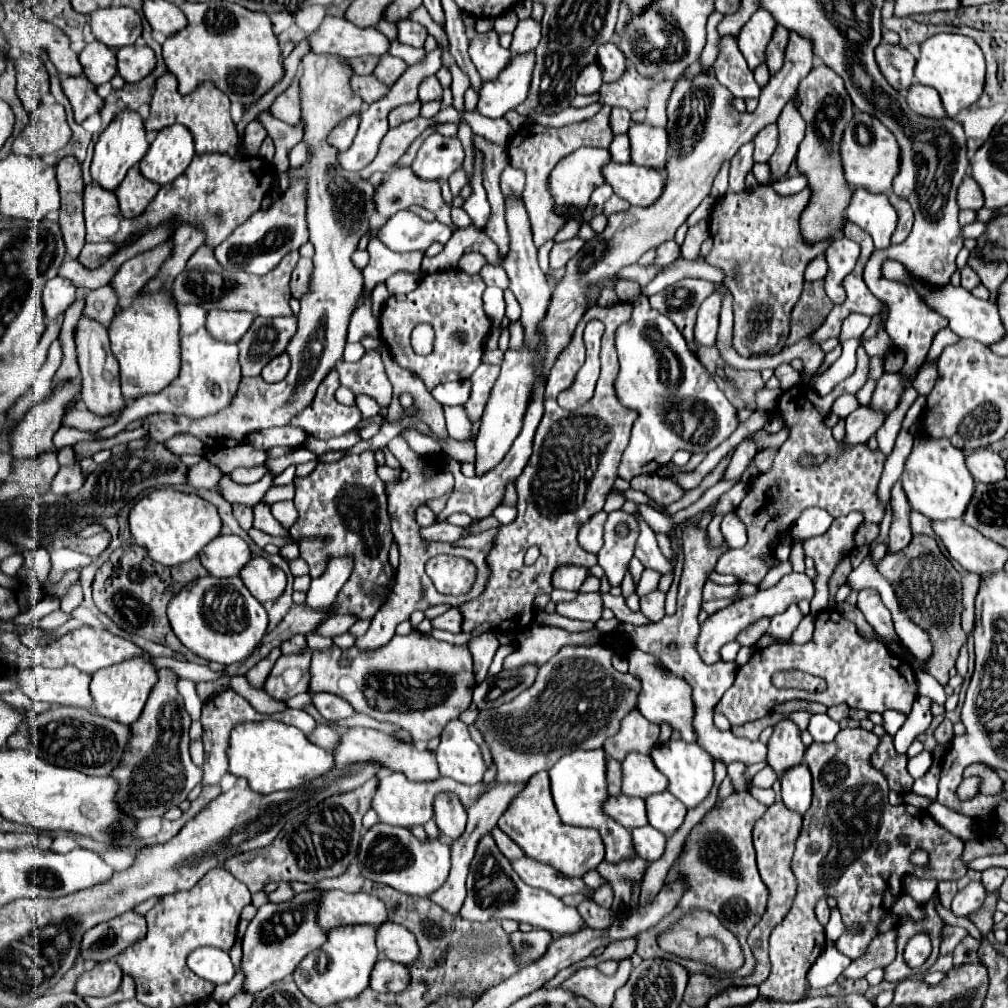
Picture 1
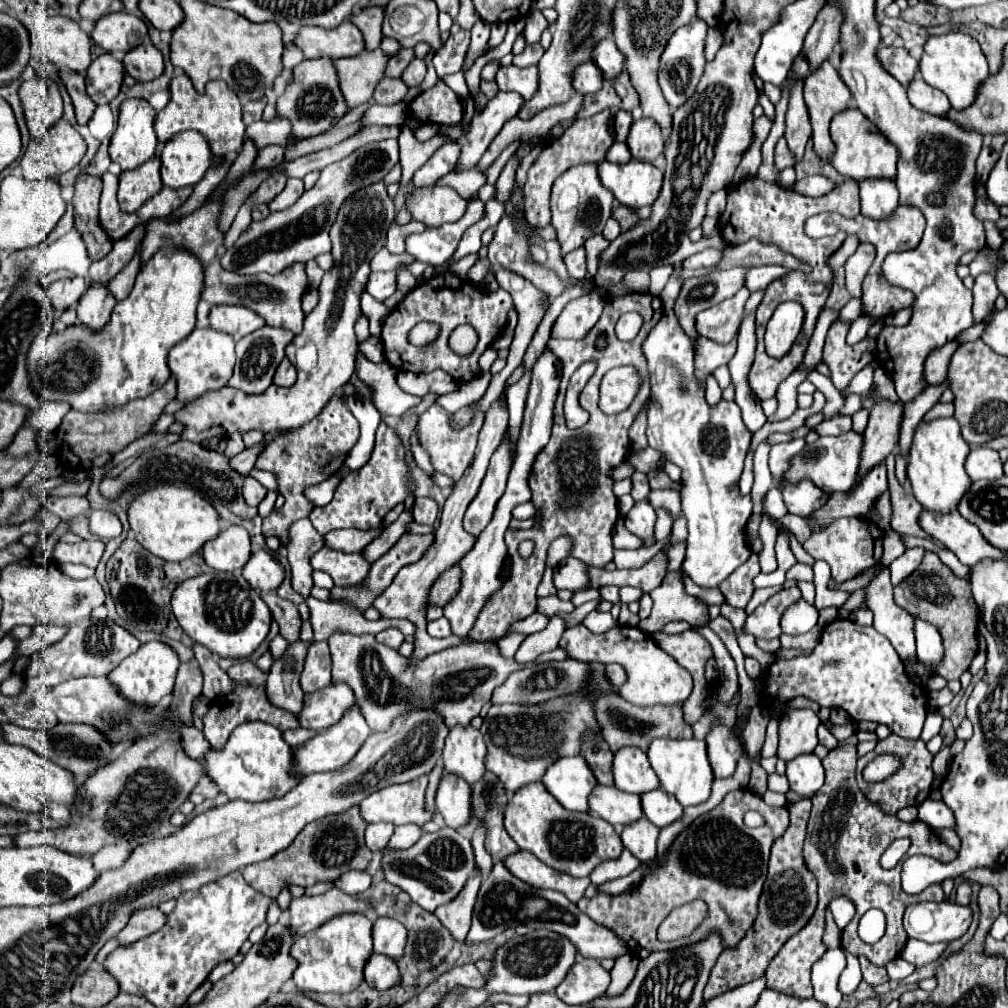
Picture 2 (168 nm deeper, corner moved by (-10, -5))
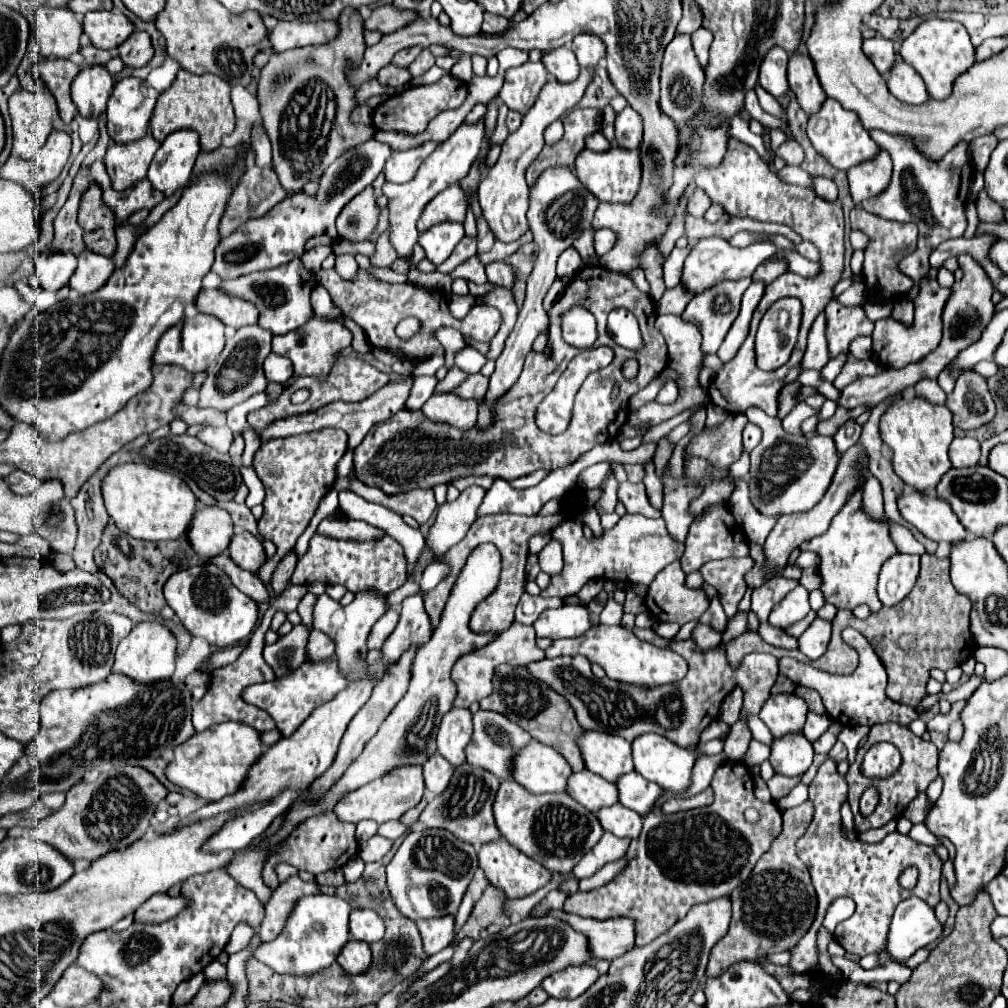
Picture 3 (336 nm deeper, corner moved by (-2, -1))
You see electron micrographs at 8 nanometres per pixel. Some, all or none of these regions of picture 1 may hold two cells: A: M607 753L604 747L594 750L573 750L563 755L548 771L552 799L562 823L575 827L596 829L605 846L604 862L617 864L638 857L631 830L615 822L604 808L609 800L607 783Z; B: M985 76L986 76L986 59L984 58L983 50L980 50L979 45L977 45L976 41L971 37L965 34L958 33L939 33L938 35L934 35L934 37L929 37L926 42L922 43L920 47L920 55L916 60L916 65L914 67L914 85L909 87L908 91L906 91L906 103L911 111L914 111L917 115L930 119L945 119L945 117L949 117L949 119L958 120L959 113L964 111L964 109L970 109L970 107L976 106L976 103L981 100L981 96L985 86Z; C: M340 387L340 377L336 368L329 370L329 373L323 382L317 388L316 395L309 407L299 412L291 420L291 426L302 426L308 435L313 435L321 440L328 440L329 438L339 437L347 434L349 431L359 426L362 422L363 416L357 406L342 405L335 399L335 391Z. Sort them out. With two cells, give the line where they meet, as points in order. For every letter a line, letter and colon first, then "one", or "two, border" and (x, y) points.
A: one
B: two, border (915, 83), (930, 85), (937, 91), (947, 116)
C: one

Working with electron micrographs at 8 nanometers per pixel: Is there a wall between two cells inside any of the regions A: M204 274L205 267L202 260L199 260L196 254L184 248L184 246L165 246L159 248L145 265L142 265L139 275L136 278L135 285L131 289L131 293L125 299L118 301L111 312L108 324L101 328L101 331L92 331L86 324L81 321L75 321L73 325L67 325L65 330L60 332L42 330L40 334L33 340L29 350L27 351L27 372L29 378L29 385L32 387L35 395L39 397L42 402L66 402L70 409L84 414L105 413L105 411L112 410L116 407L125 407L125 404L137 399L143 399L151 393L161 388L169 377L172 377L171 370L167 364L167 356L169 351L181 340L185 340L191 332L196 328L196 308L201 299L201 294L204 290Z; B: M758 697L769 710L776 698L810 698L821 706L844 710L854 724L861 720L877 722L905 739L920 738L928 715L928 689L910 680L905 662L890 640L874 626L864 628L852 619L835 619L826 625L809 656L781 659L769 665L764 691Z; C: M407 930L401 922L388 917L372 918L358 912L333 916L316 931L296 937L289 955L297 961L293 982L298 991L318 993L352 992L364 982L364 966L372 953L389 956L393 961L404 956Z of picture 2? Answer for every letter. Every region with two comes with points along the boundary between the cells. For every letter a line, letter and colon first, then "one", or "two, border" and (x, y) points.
A: one
B: one
C: two, border (373, 918), (371, 927), (373, 952)

